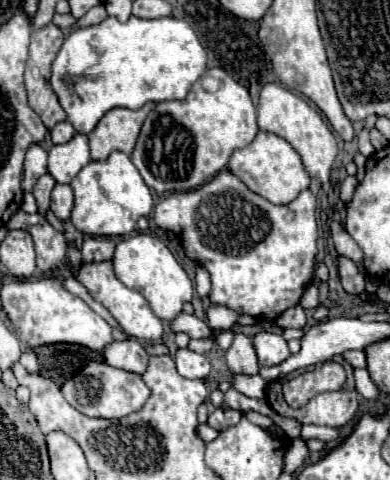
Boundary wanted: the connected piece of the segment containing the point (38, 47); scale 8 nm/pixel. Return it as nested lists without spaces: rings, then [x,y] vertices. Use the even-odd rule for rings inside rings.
[[[47,24],[43,28],[33,28],[31,32],[31,46],[29,46],[29,60],[27,60],[27,68],[25,68],[25,86],[27,86],[27,98],[29,98],[29,106],[39,114],[39,118],[43,120],[43,124],[51,130],[57,122],[63,122],[67,118],[67,114],[63,112],[61,104],[57,102],[55,92],[49,86],[49,76],[51,76],[51,62],[57,56],[59,48],[63,44],[63,32],[55,26],[55,24]]]

